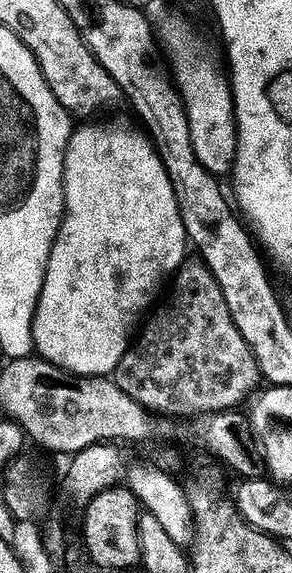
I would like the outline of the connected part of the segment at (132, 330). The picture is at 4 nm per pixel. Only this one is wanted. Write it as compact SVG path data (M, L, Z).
M79 126L72 130L71 140L65 153L63 192L65 193L67 204L63 210L63 224L51 250L45 285L43 286L43 292L39 298L37 313L35 314L35 349L48 363L55 363L58 367L63 368L64 371L74 376L111 377L114 376L115 371L118 369L119 362L125 357L127 348L131 346L133 336L136 334L141 320L156 306L157 300L160 298L159 286L163 282L164 286L174 276L175 272L184 263L188 262L189 255L187 255L187 249L189 250L189 240L185 225L182 223L178 198L175 196L174 181L170 173L166 171L163 158L159 154L151 135L144 133L142 130L139 130L140 132L134 131L131 127Z

